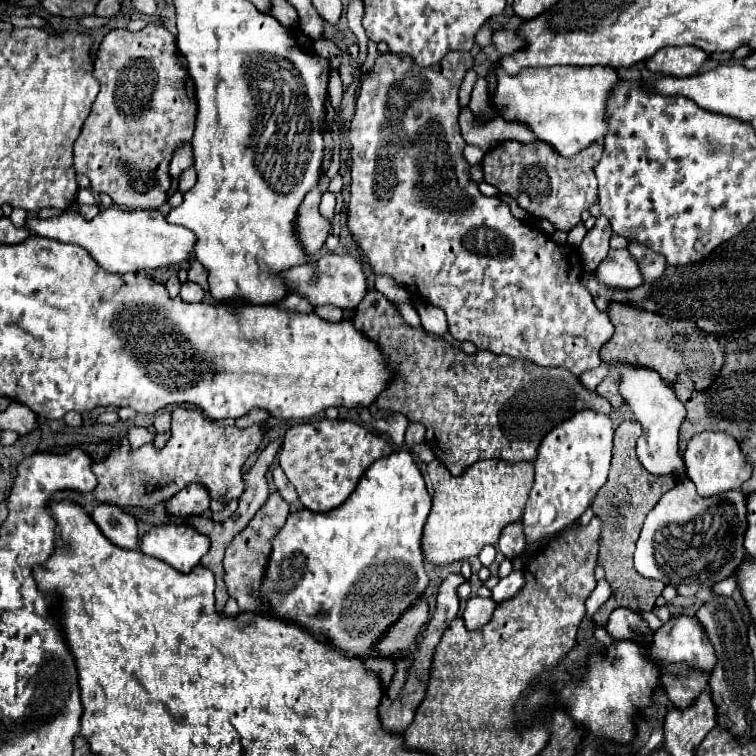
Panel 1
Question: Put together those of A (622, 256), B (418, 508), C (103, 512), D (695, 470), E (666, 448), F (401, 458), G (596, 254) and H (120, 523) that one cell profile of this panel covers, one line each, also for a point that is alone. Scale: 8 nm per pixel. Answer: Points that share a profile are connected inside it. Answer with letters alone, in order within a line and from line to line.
A
B F
C H
D
E
G

